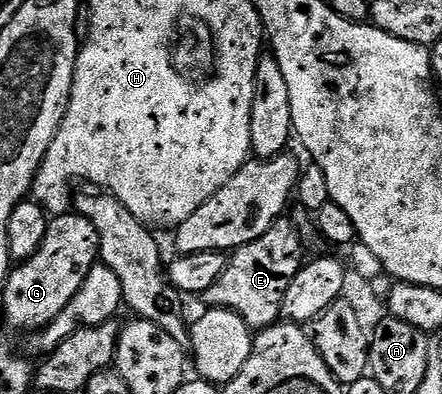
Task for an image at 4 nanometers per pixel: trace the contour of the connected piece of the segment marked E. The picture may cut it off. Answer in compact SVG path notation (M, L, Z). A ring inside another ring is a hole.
M281 217L257 241L249 241L249 245L241 245L237 250L230 252L227 268L217 282L201 297L208 308L231 310L245 321L252 332L264 331L280 322L283 310L285 289L289 289L289 281L297 277L303 267L303 239L299 231L287 220Z

